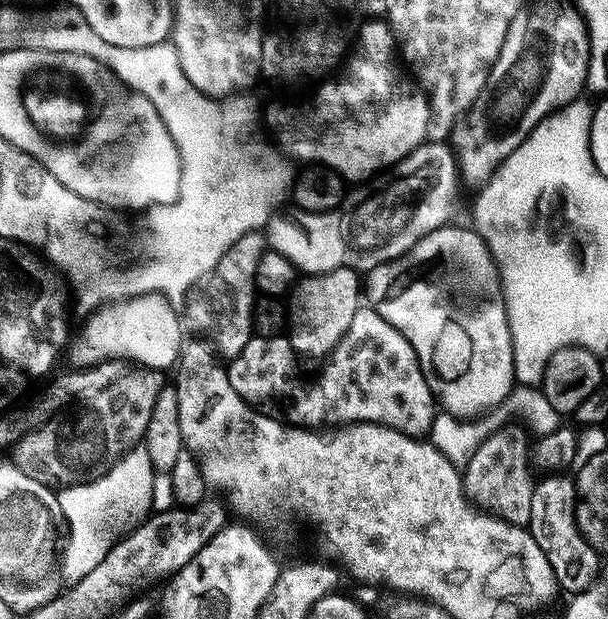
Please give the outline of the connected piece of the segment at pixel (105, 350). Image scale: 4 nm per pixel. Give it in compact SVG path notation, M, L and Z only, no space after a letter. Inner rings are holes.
M146 293L134 297L103 304L89 315L78 335L73 335L68 346L70 362L74 368L89 368L99 362L111 360L133 360L154 370L165 371L179 361L184 345L182 338L183 323L175 307L159 293ZM74 342L74 343L73 343ZM174 362L174 363L173 363Z

